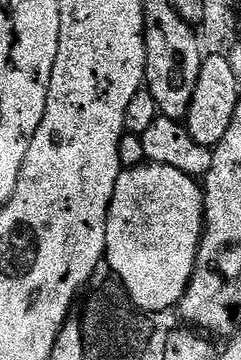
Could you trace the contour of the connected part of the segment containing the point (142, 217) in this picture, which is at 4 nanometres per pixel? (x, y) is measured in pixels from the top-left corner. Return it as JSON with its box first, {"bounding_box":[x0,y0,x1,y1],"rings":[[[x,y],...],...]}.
{"bounding_box":[106,162,204,314],"rings":[[[143,162],[136,168],[121,171],[120,177],[116,180],[112,201],[108,207],[108,221],[106,222],[106,264],[112,267],[111,275],[124,284],[128,296],[135,302],[136,307],[145,314],[151,312],[164,312],[167,308],[175,309],[179,305],[181,298],[186,294],[190,278],[196,269],[196,255],[200,249],[200,235],[204,233],[204,193],[201,185],[195,179],[183,173],[173,166],[160,165]]]}

